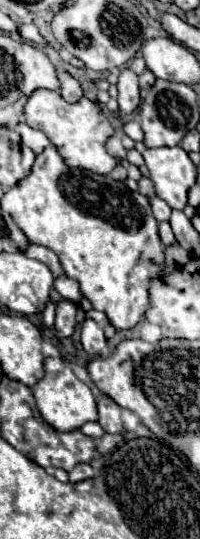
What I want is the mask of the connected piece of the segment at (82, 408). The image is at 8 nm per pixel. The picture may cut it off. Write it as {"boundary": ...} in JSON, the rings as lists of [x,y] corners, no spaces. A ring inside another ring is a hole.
{"boundary":[[[57,357],[45,359],[45,377],[33,387],[33,395],[37,401],[37,411],[41,417],[55,427],[57,431],[75,431],[81,429],[87,421],[97,421],[97,401],[91,389],[75,377],[75,373]]]}

